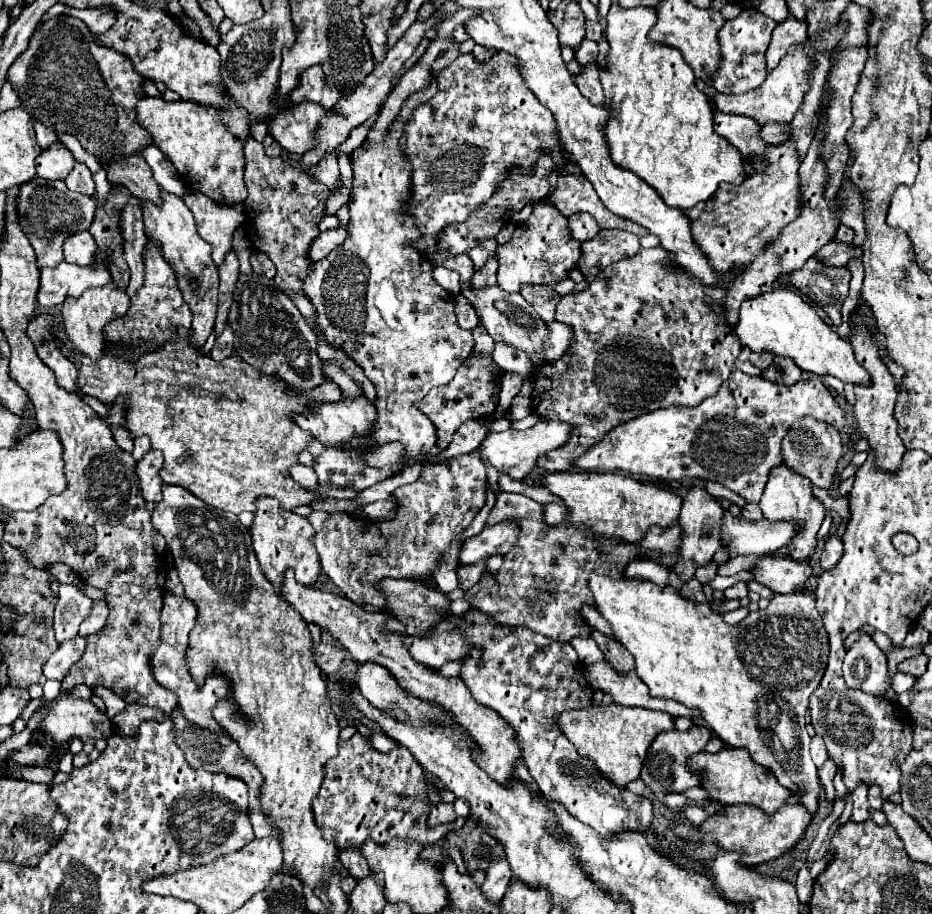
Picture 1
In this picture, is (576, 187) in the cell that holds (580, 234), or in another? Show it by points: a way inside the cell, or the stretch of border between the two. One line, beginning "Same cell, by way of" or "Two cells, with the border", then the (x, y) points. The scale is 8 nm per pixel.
Two cells, with the border (568, 217), (572, 216), (573, 214), (576, 214), (577, 212), (587, 212), (587, 214), (593, 216), (593, 218), (596, 220), (596, 223), (602, 229)

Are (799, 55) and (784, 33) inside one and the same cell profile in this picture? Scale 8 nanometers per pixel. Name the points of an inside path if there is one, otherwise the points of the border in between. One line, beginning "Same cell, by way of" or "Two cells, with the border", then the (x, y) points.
Two cells, with the border (768, 73), (773, 72), (781, 63), (789, 48), (792, 48), (794, 45), (803, 45), (808, 39)

